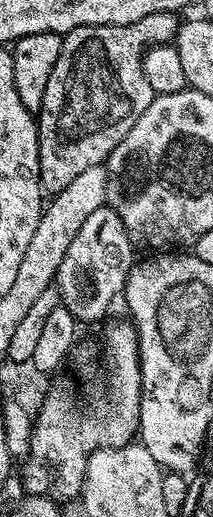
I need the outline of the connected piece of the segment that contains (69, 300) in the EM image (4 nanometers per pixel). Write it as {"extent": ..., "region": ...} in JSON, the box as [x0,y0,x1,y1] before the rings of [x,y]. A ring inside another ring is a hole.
{"extent":[54,206,136,320],"region":[[[110,206],[94,210],[78,230],[73,242],[61,260],[56,271],[54,287],[59,289],[62,307],[69,310],[76,320],[99,320],[107,312],[107,307],[122,297],[127,284],[127,275],[131,265],[136,263],[136,245],[132,244],[125,226]]]}

